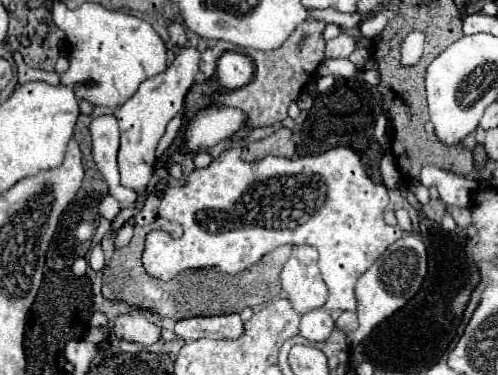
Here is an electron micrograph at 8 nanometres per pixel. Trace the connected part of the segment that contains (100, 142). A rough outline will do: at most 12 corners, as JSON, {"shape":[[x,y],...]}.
{"shape":[[114,116],[90,124],[92,154],[110,196],[128,208],[138,194],[120,186]]}

